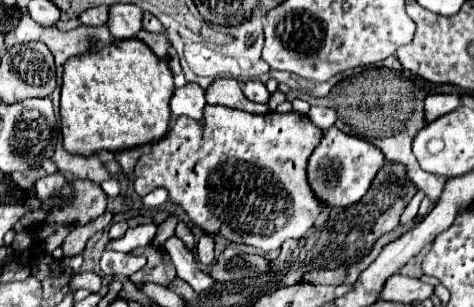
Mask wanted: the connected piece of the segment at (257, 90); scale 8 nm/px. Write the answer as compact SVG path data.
M247 81L243 85L243 93L255 103L267 103L269 101L269 91L267 91L265 83L261 83L261 81Z

